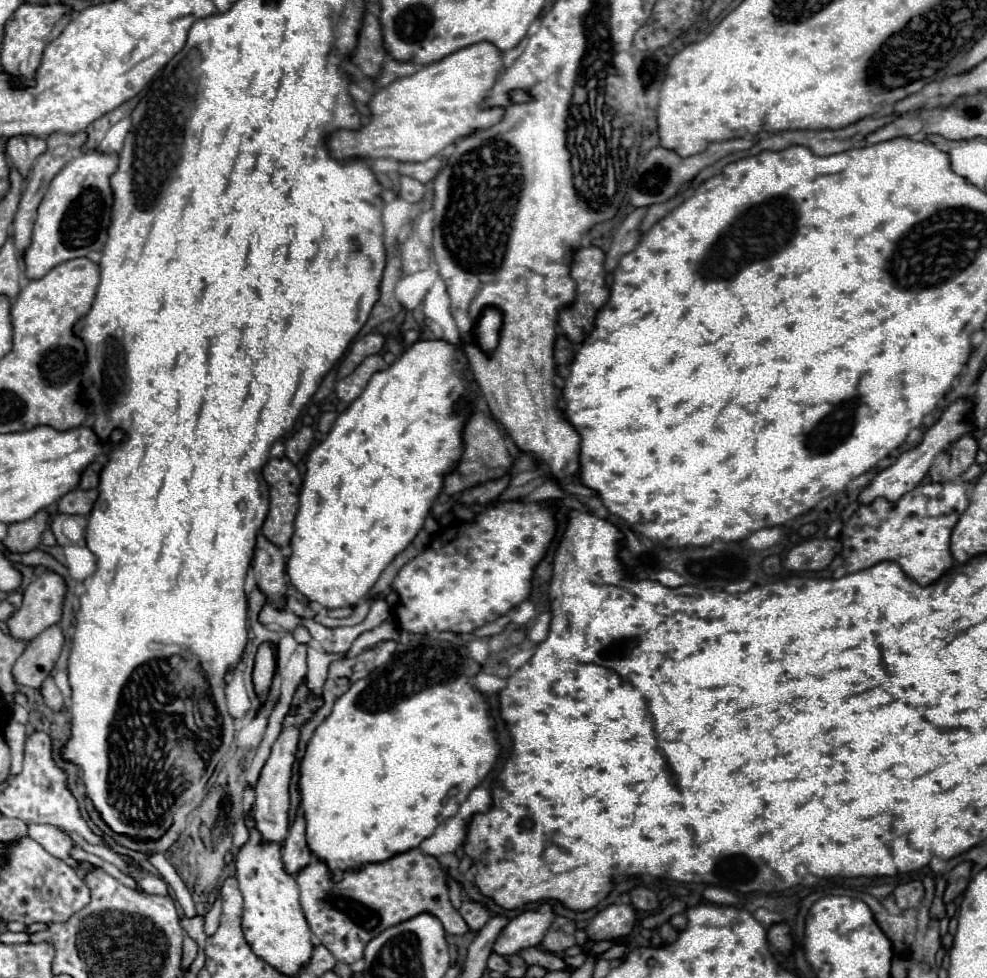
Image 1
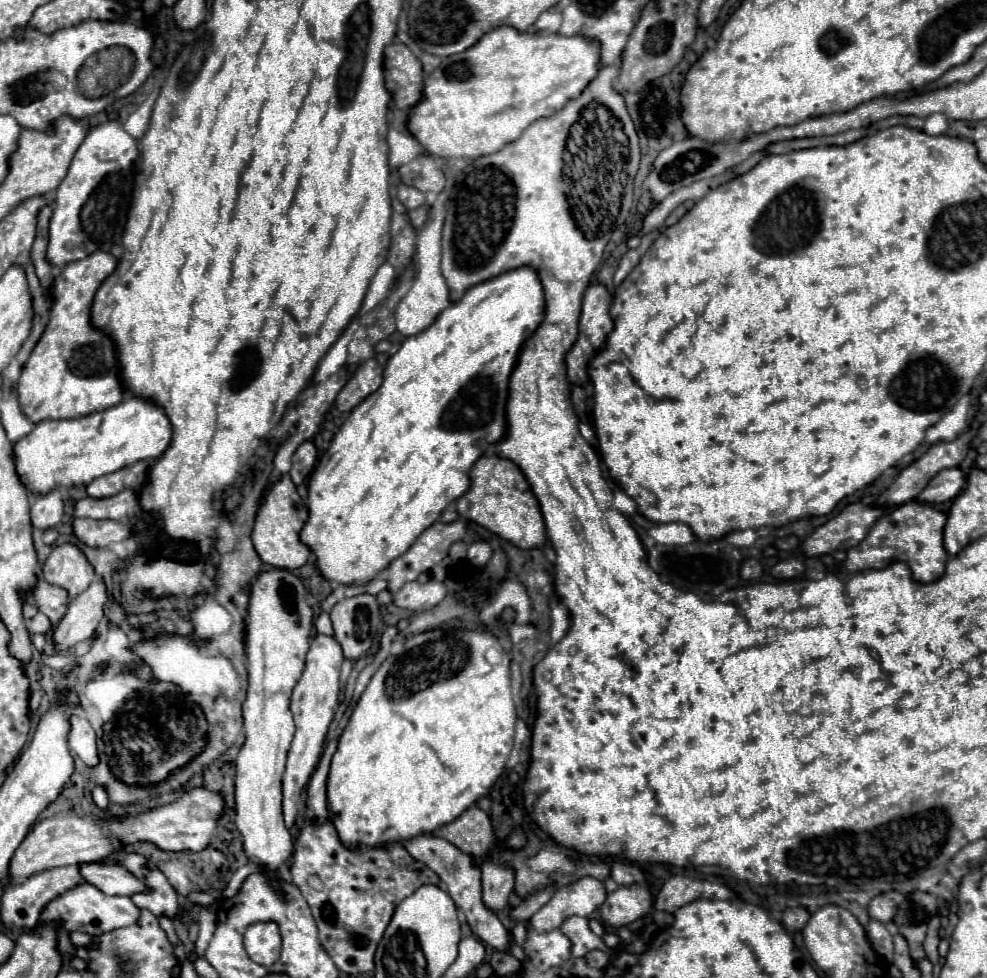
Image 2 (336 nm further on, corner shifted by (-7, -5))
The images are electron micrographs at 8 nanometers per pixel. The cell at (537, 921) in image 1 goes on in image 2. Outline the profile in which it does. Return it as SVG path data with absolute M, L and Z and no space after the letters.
M582 877L570 885L558 887L552 899L530 919L536 931L550 931L560 927L572 915L588 917L606 899L606 891L596 877Z

